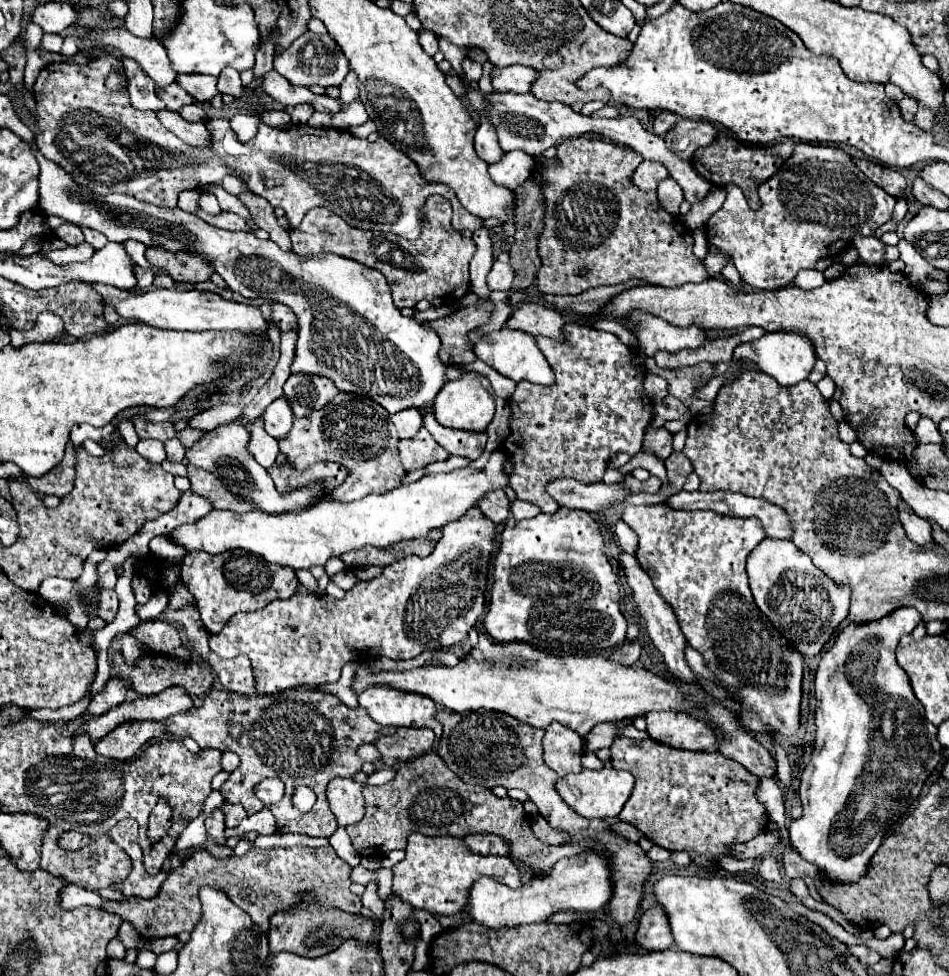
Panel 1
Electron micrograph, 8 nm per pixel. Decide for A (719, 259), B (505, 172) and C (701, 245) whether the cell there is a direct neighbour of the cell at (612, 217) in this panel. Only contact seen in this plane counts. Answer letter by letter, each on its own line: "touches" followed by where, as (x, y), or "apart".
A: touches (707, 267)
B: touches (533, 168)
C: touches (692, 247)

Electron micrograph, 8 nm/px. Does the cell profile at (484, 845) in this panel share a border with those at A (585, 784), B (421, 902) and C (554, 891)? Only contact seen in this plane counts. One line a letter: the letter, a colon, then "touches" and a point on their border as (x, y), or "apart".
A: apart
B: touches (480, 854)
C: apart

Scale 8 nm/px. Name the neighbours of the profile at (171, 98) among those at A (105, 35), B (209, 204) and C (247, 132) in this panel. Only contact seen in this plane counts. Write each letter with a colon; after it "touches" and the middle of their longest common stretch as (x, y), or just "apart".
A: touches (166, 86)
B: apart
C: apart

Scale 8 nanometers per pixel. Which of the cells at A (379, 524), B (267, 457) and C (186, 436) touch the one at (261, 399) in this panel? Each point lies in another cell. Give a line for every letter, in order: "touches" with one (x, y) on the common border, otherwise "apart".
A: touches (290, 511)
B: touches (249, 439)
C: touches (196, 440)

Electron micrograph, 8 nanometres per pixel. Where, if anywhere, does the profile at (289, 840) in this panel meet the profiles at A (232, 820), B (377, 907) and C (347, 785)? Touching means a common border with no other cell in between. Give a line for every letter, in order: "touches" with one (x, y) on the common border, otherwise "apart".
A: apart
B: apart
C: apart

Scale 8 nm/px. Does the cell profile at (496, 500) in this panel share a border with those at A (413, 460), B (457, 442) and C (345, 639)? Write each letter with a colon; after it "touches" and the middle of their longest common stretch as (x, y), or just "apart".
A: apart
B: apart
C: touches (485, 515)

